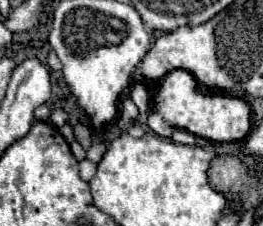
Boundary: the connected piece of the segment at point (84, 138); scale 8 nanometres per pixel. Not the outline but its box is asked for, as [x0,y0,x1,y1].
[74,123,92,149]

